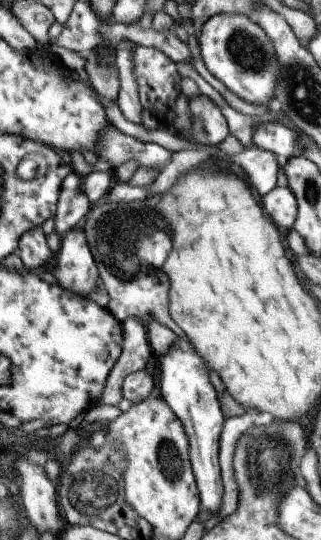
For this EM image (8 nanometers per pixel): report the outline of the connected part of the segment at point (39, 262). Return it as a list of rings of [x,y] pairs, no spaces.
[[[37,226],[35,230],[28,231],[20,239],[18,252],[26,265],[26,269],[43,267],[53,256],[48,244],[48,235],[41,226]]]

